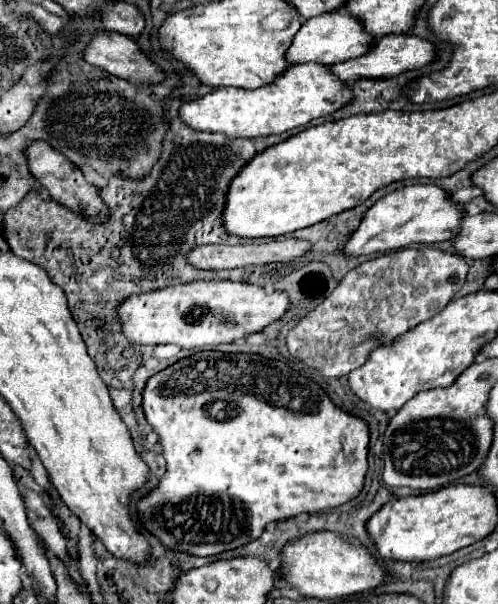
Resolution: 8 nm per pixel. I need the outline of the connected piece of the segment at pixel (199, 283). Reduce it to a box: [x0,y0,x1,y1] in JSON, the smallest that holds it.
[116,280,288,350]

